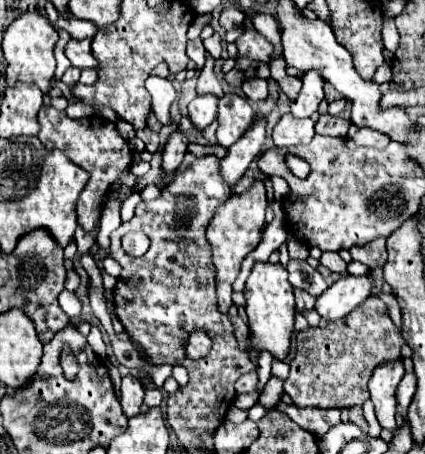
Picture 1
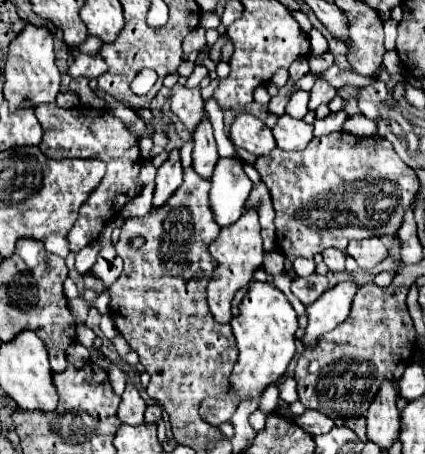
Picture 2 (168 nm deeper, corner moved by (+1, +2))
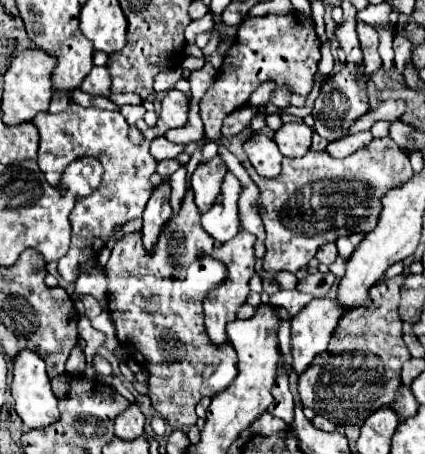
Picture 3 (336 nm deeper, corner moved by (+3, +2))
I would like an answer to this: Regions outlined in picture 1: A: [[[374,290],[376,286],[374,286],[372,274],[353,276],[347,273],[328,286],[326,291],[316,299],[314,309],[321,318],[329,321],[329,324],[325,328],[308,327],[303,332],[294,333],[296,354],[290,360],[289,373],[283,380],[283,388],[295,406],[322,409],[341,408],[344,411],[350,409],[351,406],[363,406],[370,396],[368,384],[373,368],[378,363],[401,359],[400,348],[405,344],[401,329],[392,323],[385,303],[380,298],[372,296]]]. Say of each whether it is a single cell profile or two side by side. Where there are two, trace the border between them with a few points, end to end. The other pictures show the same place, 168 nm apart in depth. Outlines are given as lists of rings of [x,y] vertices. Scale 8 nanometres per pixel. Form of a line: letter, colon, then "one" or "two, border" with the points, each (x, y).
A: two, border (371, 296), (355, 305), (345, 315), (329, 321)

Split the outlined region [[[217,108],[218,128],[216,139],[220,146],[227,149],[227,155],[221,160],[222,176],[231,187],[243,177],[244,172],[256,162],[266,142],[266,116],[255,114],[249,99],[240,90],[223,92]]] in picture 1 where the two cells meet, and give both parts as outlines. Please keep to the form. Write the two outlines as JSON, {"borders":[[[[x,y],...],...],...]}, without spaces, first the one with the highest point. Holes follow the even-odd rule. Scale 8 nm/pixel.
{"borders":[[[[240,90],[223,92],[217,108],[218,128],[216,139],[220,146],[228,149],[237,142],[245,130],[250,128],[255,113],[249,99]]],[[[255,114],[250,128],[227,149],[227,155],[221,160],[221,171],[231,187],[261,155],[266,142],[266,124],[264,114]]]]}

